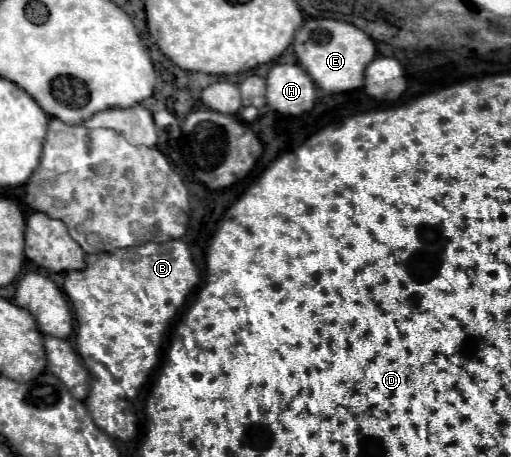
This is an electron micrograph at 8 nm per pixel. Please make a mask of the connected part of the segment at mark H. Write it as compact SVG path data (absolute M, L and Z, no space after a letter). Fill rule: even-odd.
M278 63L266 77L266 103L282 115L302 115L314 107L314 83L310 75L288 63Z

